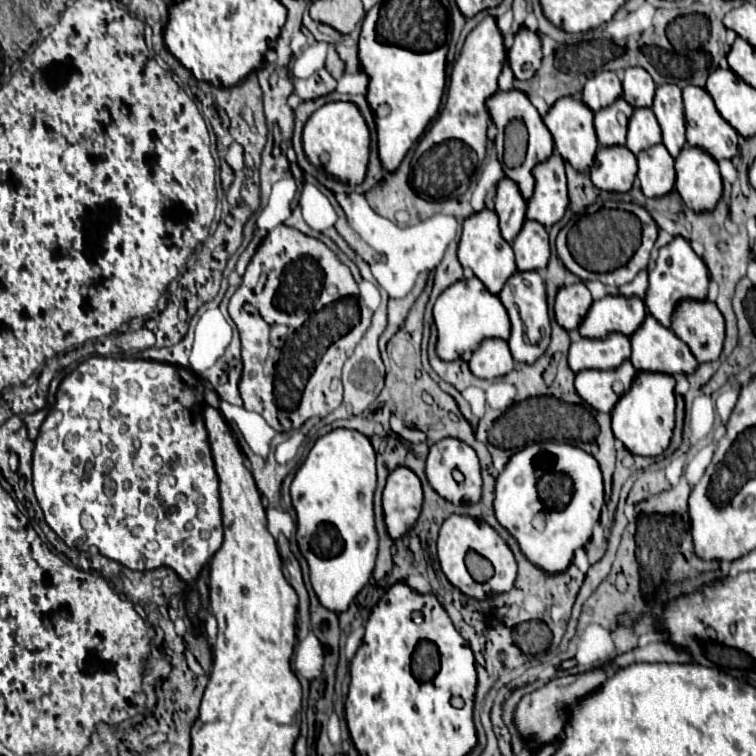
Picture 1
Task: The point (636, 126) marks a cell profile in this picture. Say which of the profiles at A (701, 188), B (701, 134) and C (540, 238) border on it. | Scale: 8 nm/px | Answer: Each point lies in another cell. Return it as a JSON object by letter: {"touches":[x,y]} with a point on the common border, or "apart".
{"A":"apart","B":"apart","C":"apart"}

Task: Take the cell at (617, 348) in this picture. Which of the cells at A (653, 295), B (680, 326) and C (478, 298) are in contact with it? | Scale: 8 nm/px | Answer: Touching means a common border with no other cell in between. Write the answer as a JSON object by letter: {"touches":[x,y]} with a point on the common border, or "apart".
{"A":"apart","B":"apart","C":"apart"}

